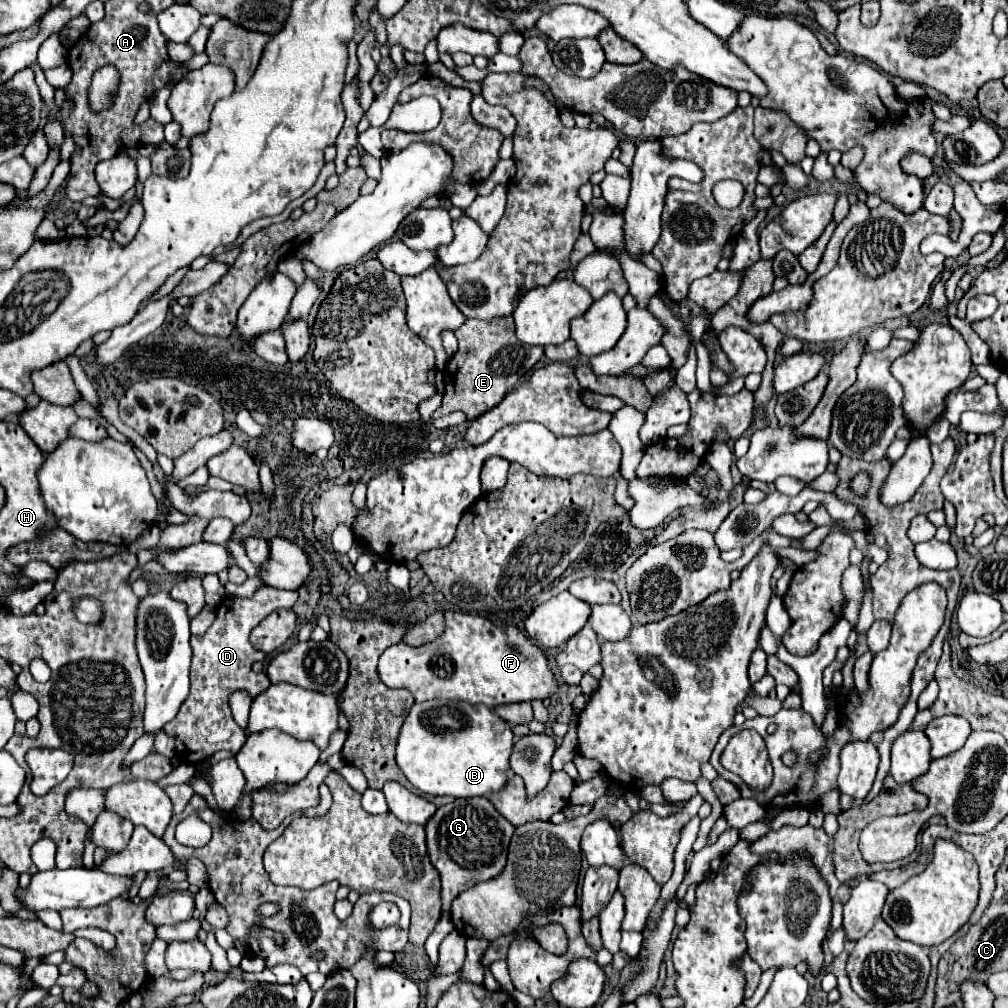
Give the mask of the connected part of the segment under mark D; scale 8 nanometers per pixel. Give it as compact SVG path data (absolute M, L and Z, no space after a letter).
M269 586L257 590L253 598L225 598L217 606L217 618L213 626L203 636L191 636L191 692L183 702L177 718L167 722L167 726L163 728L169 736L175 738L175 752L179 758L183 758L189 764L201 764L219 750L239 752L247 734L233 720L229 696L235 690L243 690L251 698L257 698L261 690L267 690L267 680L263 680L263 674L253 674L251 670L251 666L255 662L263 662L267 654L249 646L249 634L275 608L291 608L295 600L297 592L277 590Z

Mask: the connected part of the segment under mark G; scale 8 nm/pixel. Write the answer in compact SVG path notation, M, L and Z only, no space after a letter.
M459 798L447 806L437 808L435 816L427 822L427 852L433 866L441 874L441 900L445 914L451 902L467 888L499 876L507 864L509 840L515 826L507 822L489 798Z

